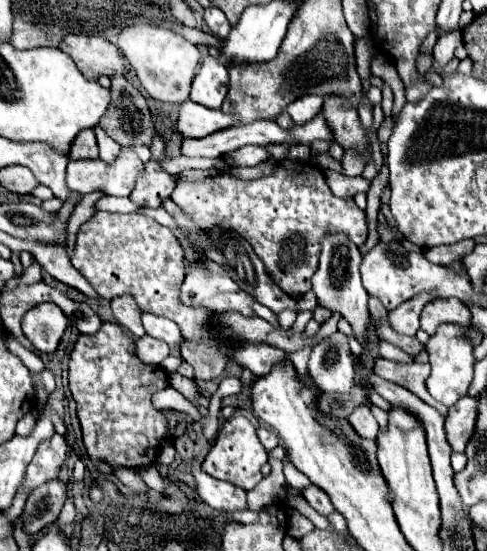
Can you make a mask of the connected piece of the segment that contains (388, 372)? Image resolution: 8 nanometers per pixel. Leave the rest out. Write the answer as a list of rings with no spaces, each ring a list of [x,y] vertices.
[[[378,357],[378,361],[374,363],[374,373],[378,377],[384,377],[386,381],[392,381],[396,385],[402,385],[406,389],[410,389],[414,395],[418,395],[422,401],[426,401],[428,405],[432,405],[434,409],[438,409],[442,415],[448,413],[448,409],[440,403],[436,403],[430,393],[426,391],[426,377],[430,375],[430,365],[426,363],[410,363],[410,365],[400,365],[400,363],[394,363],[394,361],[388,361],[388,359],[382,359]]]

